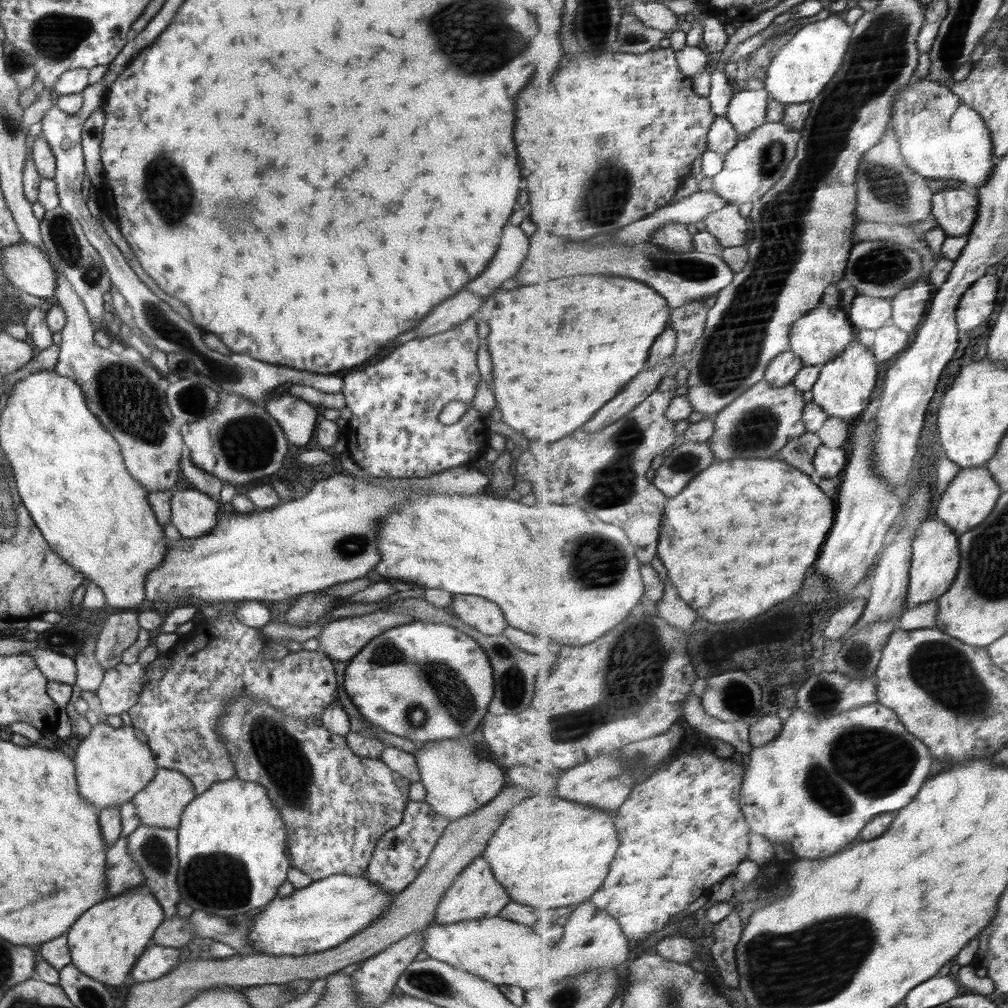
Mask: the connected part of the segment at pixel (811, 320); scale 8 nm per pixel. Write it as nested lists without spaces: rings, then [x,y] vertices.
[[[822,303],[818,308],[803,316],[792,329],[792,350],[796,352],[805,366],[826,366],[844,355],[854,343],[858,330],[851,321],[850,312],[845,312],[839,305],[830,306]]]

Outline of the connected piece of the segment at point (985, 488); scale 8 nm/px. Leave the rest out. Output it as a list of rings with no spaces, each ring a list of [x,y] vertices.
[[[987,466],[963,468],[948,492],[941,496],[937,518],[945,520],[959,535],[966,534],[980,526],[994,512],[1003,493],[999,482]]]

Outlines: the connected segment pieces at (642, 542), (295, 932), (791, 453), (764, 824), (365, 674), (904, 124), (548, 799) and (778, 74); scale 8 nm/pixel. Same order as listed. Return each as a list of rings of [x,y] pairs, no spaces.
[[[704,300],[674,309],[671,324],[679,334],[676,363],[670,367],[660,388],[631,415],[594,434],[586,430],[580,430],[580,434],[574,432],[564,442],[534,440],[530,442],[532,448],[521,451],[518,466],[514,466],[522,493],[532,502],[542,503],[550,500],[556,504],[580,504],[590,512],[598,508],[597,515],[602,520],[626,528],[642,564],[648,564],[659,556],[666,506],[670,500],[666,493],[660,492],[654,482],[648,480],[646,474],[652,470],[652,464],[658,456],[664,454],[670,446],[677,446],[677,422],[667,417],[668,408],[671,408],[678,396],[676,374],[692,362],[695,355],[693,353],[698,347],[696,345],[707,330],[710,311]]]
[[[332,875],[323,878],[322,880],[312,881],[305,888],[294,890],[293,894],[290,894],[287,898],[280,898],[276,896],[262,912],[258,912],[255,918],[253,918],[253,925],[249,930],[249,943],[253,946],[253,952],[274,956],[290,955],[290,956],[302,956],[305,952],[308,954],[322,952],[330,948],[334,948],[343,942],[346,942],[350,937],[354,936],[357,932],[363,930],[367,926],[370,926],[379,916],[383,915],[383,912],[390,907],[390,901],[392,901],[392,895],[386,894],[384,890],[380,892],[380,886],[373,883],[370,879],[363,876],[346,876],[346,875]]]
[[[808,431],[802,438],[792,439],[787,447],[783,448],[780,458],[812,474],[812,470],[816,468],[814,459],[822,445],[824,445],[822,437],[817,432]]]
[[[879,700],[830,717],[798,710],[785,722],[782,734],[774,742],[753,750],[741,803],[754,834],[770,836],[772,843],[792,842],[804,858],[834,856],[860,839],[876,816],[912,804],[928,782],[934,764],[932,749],[908,732],[900,715]]]
[[[412,622],[412,624],[402,624],[396,628],[390,628],[388,631],[370,640],[366,646],[363,646],[351,658],[345,669],[344,688],[363,718],[374,727],[380,727],[390,734],[404,736],[404,738],[410,738],[414,742],[418,740],[420,743],[428,742],[429,740],[468,738],[478,728],[478,724],[482,722],[482,719],[486,719],[489,716],[489,704],[494,698],[493,668],[488,660],[488,655],[482,650],[482,647],[478,646],[470,636],[466,636],[464,632],[460,632],[456,628],[450,628],[446,624]]]
[[[925,78],[913,80],[897,96],[891,127],[898,133],[902,143],[902,152],[907,164],[927,179],[955,179],[980,190],[995,171],[995,142],[987,120],[972,105],[964,104],[963,97],[958,96],[951,85]]]
[[[533,794],[511,808],[501,820],[500,827],[482,852],[492,874],[506,890],[512,902],[534,908],[564,908],[580,906],[604,887],[616,856],[619,855],[619,829],[616,828],[617,813],[589,804],[566,800],[554,794]]]
[[[831,14],[824,21],[802,27],[777,54],[765,80],[771,95],[784,104],[800,104],[818,99],[839,74],[851,48],[855,26]]]

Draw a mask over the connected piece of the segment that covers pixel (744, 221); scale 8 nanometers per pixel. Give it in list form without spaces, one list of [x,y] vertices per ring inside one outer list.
[[[732,202],[710,215],[705,222],[707,230],[713,232],[728,248],[746,244],[748,230],[752,230],[748,218],[740,214],[740,205]]]

